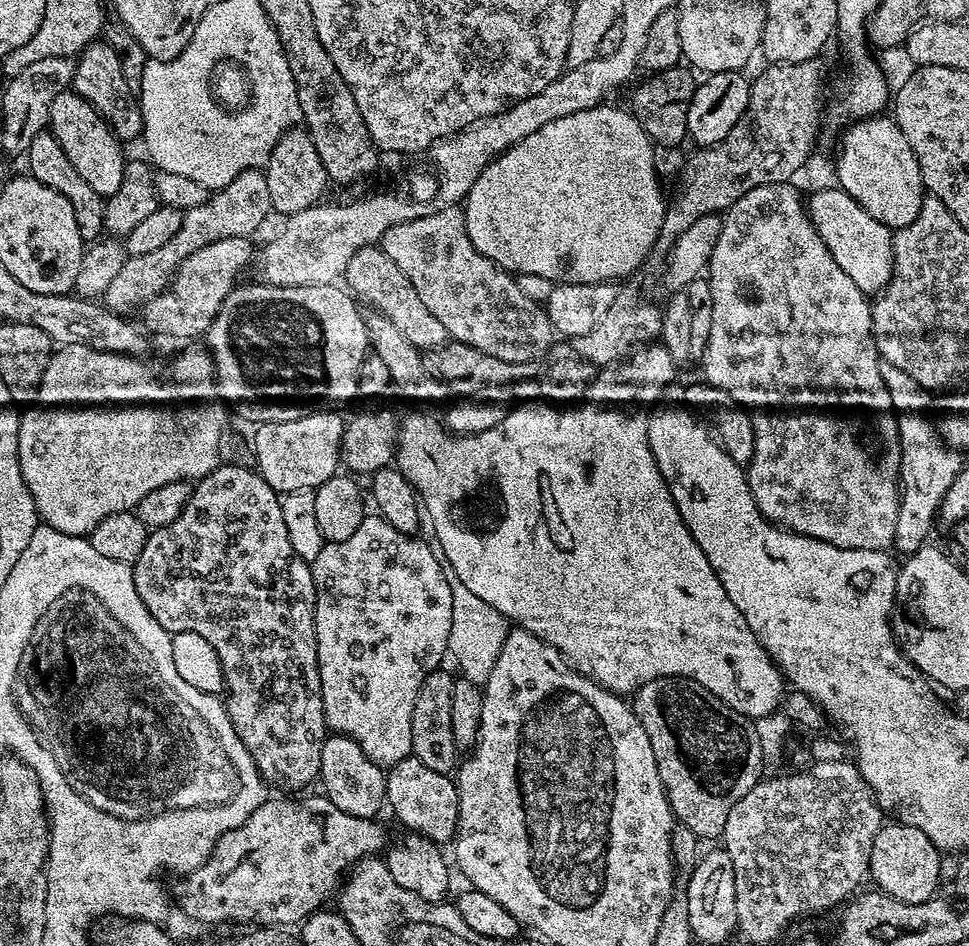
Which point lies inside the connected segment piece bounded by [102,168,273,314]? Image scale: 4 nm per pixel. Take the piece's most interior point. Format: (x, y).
(239, 209)

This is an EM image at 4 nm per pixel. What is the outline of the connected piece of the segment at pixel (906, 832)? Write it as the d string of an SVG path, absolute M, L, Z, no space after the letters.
M903 822L881 823L878 834L874 834L874 846L870 846L870 880L887 896L898 898L898 902L917 904L933 899L940 884L940 849L914 826Z

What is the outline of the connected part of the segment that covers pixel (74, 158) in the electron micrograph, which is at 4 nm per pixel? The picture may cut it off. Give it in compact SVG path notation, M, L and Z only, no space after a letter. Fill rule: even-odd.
M69 90L54 98L54 106L50 106L48 122L54 138L58 138L66 158L70 158L70 163L78 169L78 174L82 174L82 179L99 196L105 198L112 196L114 190L122 186L126 155L124 156L123 150L120 149L123 148L121 141L112 133L112 127L100 115L100 111L85 96Z

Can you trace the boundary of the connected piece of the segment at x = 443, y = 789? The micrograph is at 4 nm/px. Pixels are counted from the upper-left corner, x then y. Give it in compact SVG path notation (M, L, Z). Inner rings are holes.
M414 755L406 757L393 768L387 769L384 781L387 807L405 824L408 832L416 832L441 846L455 841L458 826L458 790L455 779L447 772L430 770L430 766L418 762Z

